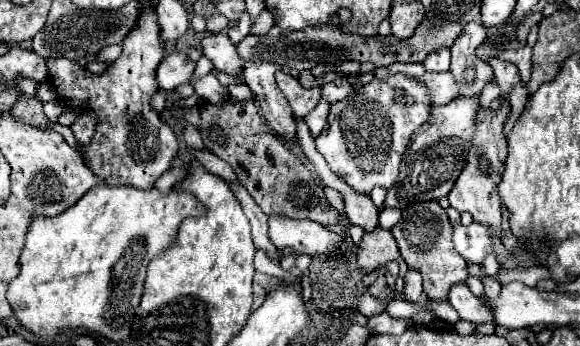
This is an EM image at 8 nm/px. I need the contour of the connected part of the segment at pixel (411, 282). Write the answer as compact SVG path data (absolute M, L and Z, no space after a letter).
M409 269L405 273L405 299L409 303L417 303L423 295L423 285L421 285L421 273L417 269Z

